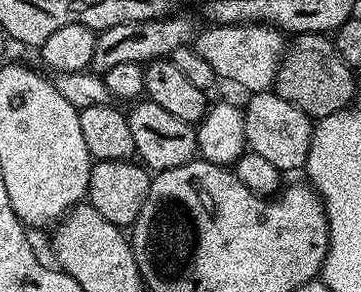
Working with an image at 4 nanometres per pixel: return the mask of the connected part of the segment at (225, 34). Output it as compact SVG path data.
M251 22L250 24L228 24L226 26L205 25L194 39L194 48L202 60L214 68L217 79L233 82L244 92L257 94L272 90L276 73L284 58L286 38L275 26Z

